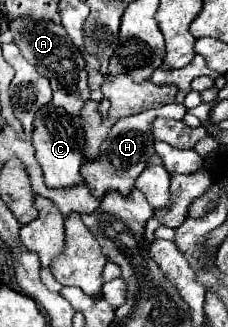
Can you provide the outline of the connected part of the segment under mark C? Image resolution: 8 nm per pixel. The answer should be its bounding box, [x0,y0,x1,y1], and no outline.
[31,104,85,190]

